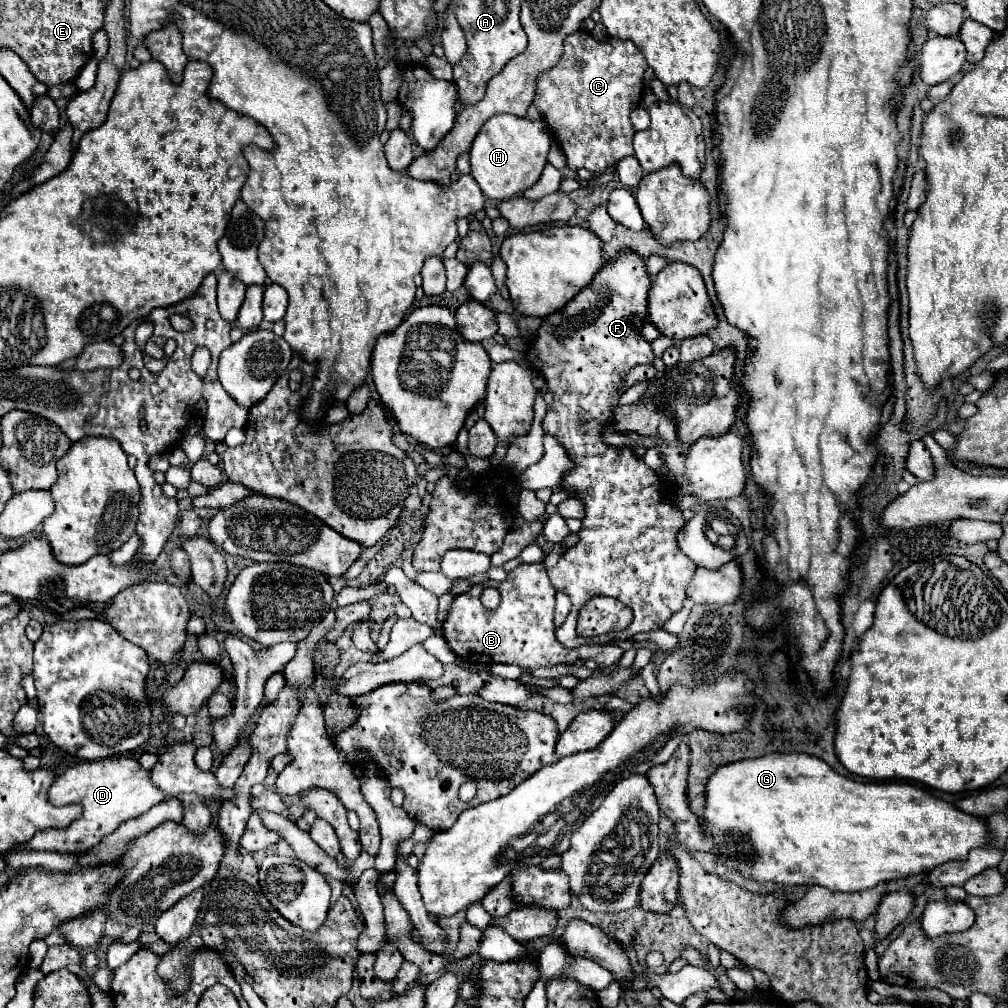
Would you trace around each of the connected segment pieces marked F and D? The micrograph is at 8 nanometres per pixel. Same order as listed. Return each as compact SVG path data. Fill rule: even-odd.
M620 257L616 265L604 265L600 273L592 279L592 283L582 289L572 301L566 303L564 311L552 313L544 319L544 323L538 329L538 335L534 343L528 349L528 361L530 367L546 379L548 391L554 395L554 401L548 405L542 429L548 435L554 435L570 453L576 467L566 473L564 487L576 489L578 497L586 503L586 517L582 519L580 529L580 541L576 547L568 549L558 565L548 571L548 577L556 589L564 589L572 601L572 611L566 617L566 621L556 629L556 639L562 647L574 649L584 643L608 643L618 639L632 639L640 631L654 631L662 629L664 623L682 609L684 605L684 591L688 581L692 579L692 573L696 571L696 565L692 559L688 559L678 543L676 535L684 525L682 513L674 507L670 499L666 499L666 487L660 477L648 469L642 459L634 457L630 449L612 449L606 447L602 441L602 425L612 421L612 407L618 405L620 391L618 385L624 381L628 371L642 363L652 363L654 353L648 341L644 341L638 335L638 329L642 321L646 319L648 309L648 289L650 289L650 277L646 273L644 261L640 257ZM606 595L622 601L626 607L632 609L634 619L630 627L622 633L608 633L594 639L584 639L576 635L576 619L584 603L592 597Z
M120 755L118 759L114 757L106 757L106 759L100 759L100 761L82 761L82 763L76 763L72 767L68 767L66 771L62 771L54 785L50 787L50 801L54 805L68 805L68 803L78 803L84 807L84 813L78 821L74 821L70 827L66 829L46 829L46 833L36 833L36 837L32 841L28 841L26 845L20 845L26 847L26 849L48 849L48 851L86 851L86 849L92 849L98 841L102 841L102 837L114 833L118 829L120 823L128 821L128 819L134 819L134 817L140 817L142 813L146 813L150 807L162 803L166 799L166 793L162 789L158 789L152 779L150 779L150 771L142 769L138 765L138 761L134 757L126 757L126 755Z

